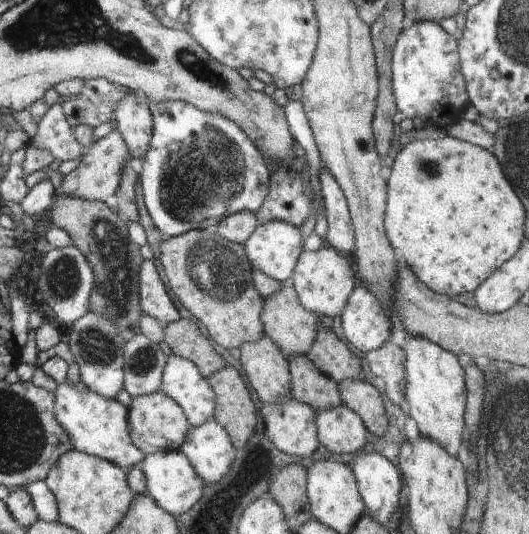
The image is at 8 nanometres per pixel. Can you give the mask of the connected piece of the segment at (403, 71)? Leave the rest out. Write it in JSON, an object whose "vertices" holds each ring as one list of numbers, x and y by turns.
{"vertices":[[427,20,415,22,399,33,392,50,391,78,397,111,405,114,406,118,427,120,429,125,439,128,448,128,463,119,463,113,470,102,468,101,466,82,460,69,457,41,453,35,441,27,440,23]]}

